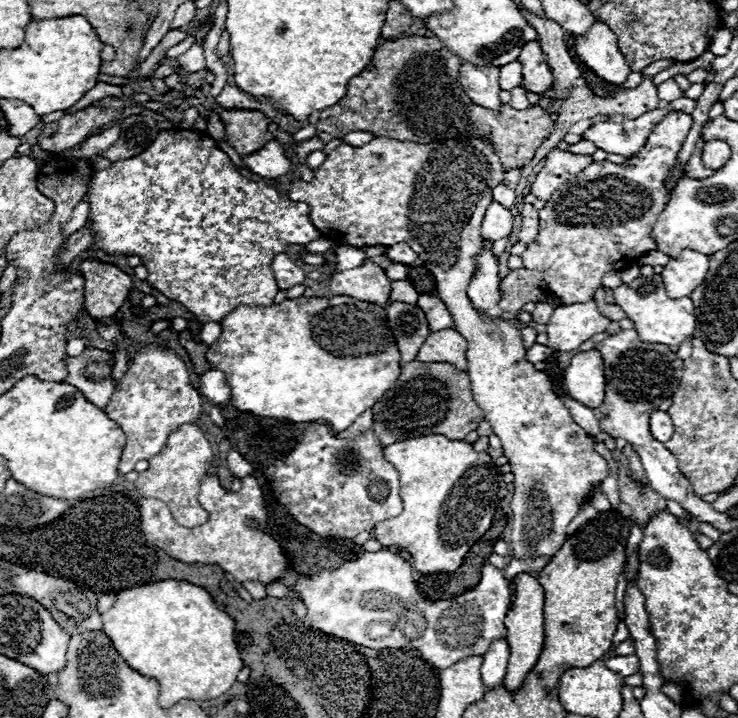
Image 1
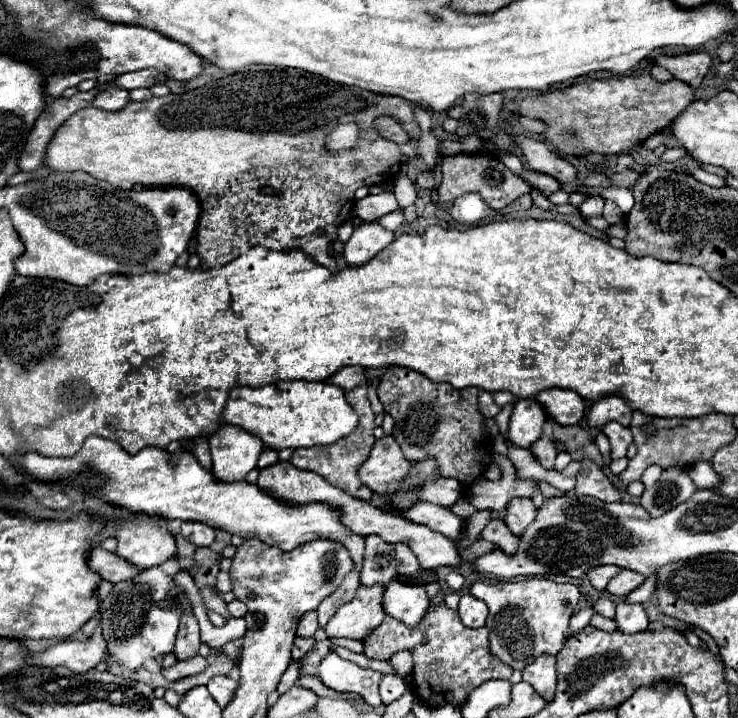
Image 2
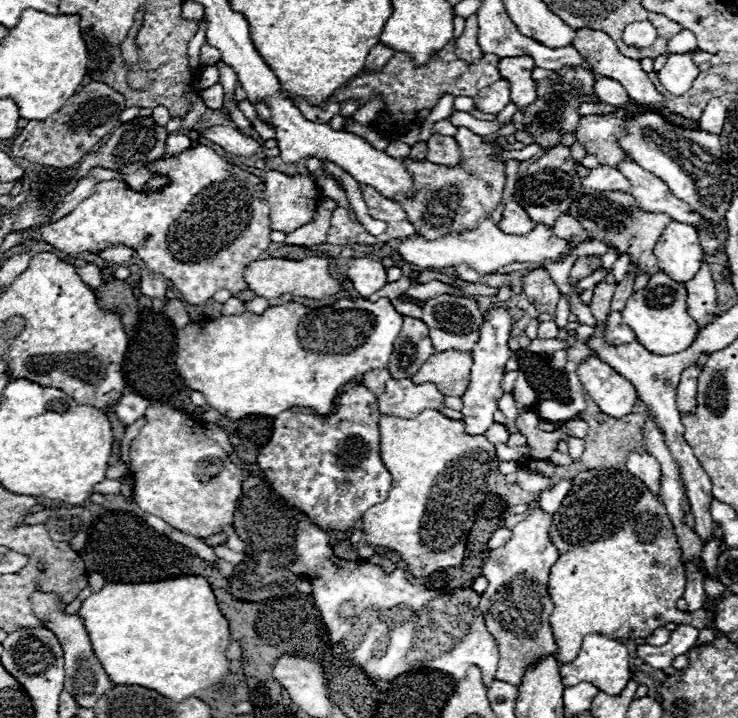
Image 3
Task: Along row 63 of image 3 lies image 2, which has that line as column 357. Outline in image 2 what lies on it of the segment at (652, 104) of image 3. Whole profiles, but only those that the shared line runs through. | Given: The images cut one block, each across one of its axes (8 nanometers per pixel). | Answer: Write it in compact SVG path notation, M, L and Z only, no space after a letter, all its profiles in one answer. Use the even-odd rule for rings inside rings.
M358 586L354 600L340 606L336 616L332 616L326 634L362 640L372 628L382 624L384 618L384 586Z

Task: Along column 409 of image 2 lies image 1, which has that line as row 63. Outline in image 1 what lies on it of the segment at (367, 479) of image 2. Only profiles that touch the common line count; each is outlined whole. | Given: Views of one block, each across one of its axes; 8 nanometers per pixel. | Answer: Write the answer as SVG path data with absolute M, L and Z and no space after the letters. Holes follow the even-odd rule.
M462 62L458 80L474 104L480 104L482 108L488 108L488 110L500 110L498 72L500 70L496 66L486 68L486 66Z

